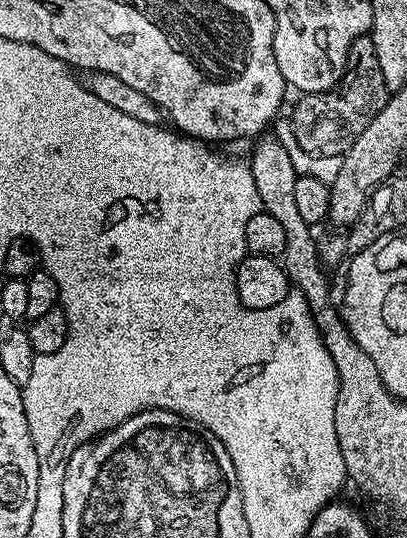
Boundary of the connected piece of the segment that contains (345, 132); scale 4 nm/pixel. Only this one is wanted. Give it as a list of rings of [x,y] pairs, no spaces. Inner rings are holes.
[[[371,34],[363,35],[350,45],[348,54],[348,67],[340,82],[331,91],[314,93],[313,95],[301,94],[292,111],[290,122],[296,143],[306,153],[334,157],[345,155],[358,141],[362,129],[378,117],[382,105],[386,105],[389,97],[388,86],[382,77],[382,69],[378,66],[378,53],[374,53],[374,41]]]

